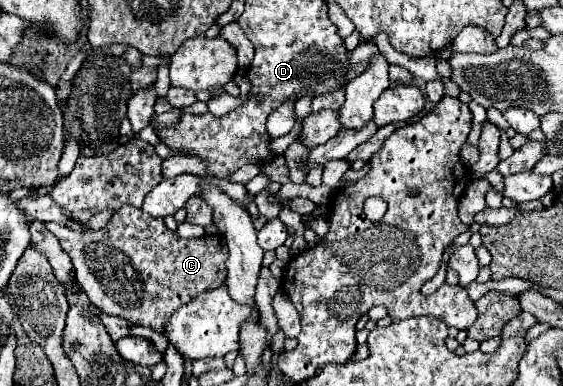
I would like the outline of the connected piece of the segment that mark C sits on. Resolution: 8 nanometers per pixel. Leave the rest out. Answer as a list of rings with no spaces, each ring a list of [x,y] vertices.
[[[121,207],[121,211],[95,233],[79,233],[61,223],[47,223],[47,229],[71,257],[77,283],[95,307],[107,315],[123,317],[129,323],[153,327],[159,333],[173,311],[203,291],[217,289],[225,283],[225,259],[229,249],[221,235],[181,239],[167,229],[163,219],[155,219],[135,207]]]

